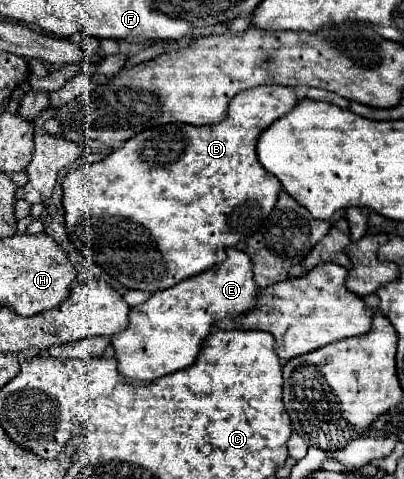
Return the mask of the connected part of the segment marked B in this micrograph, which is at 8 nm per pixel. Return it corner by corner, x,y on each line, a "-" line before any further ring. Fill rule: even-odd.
255,86
231,100
227,118
219,124
163,124
147,128
113,150
105,160
71,170
63,180
69,240
87,260
103,266
109,276
135,290
159,292
221,264
227,260
225,248
251,238
279,198
281,182
257,160
257,140
267,126
293,110
297,100
291,86

